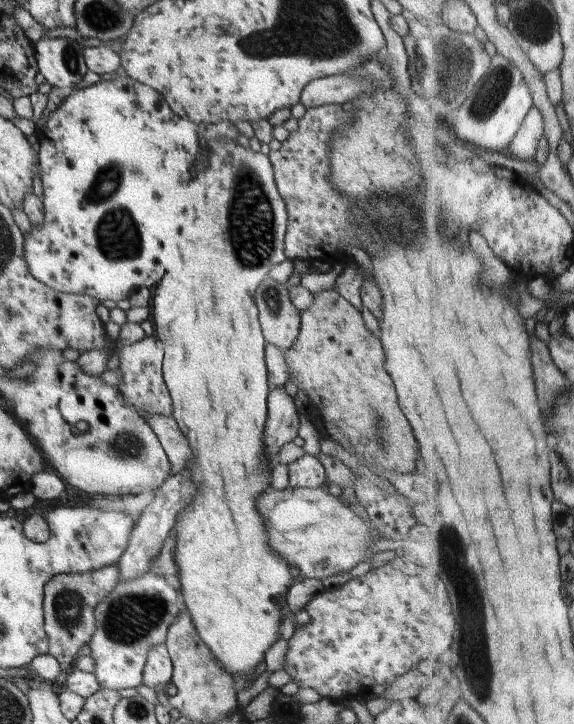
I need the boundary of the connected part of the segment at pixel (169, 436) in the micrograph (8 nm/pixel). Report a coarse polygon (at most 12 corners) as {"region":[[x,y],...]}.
{"region":[[174,418],[145,420],[167,455],[170,476],[186,471],[192,452]]}

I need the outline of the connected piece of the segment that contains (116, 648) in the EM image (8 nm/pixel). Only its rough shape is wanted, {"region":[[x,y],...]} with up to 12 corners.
{"region":[[152,569],[119,580],[87,646],[102,689],[143,684],[180,594]]}

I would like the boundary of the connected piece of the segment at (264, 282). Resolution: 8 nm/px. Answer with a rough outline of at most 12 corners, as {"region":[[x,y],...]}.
{"region":[[260,280],[256,304],[265,343],[296,342],[301,312],[287,284]]}

